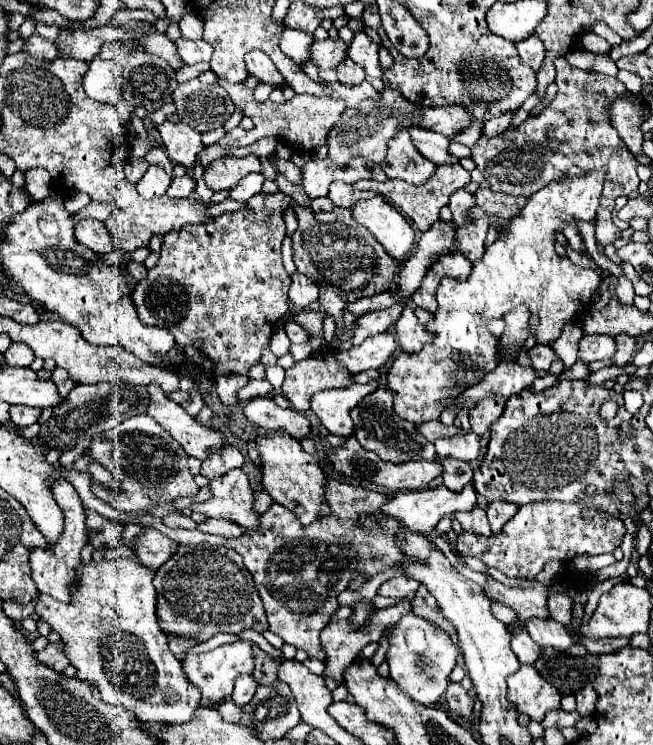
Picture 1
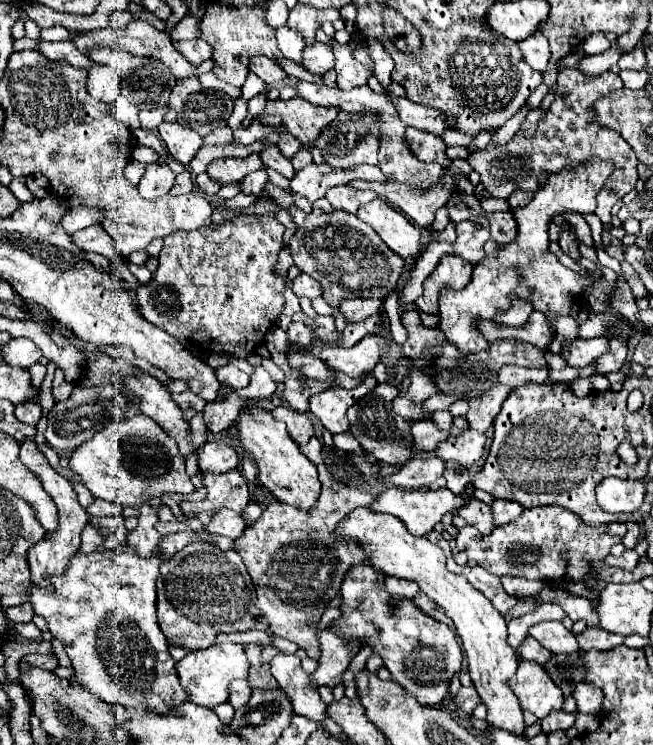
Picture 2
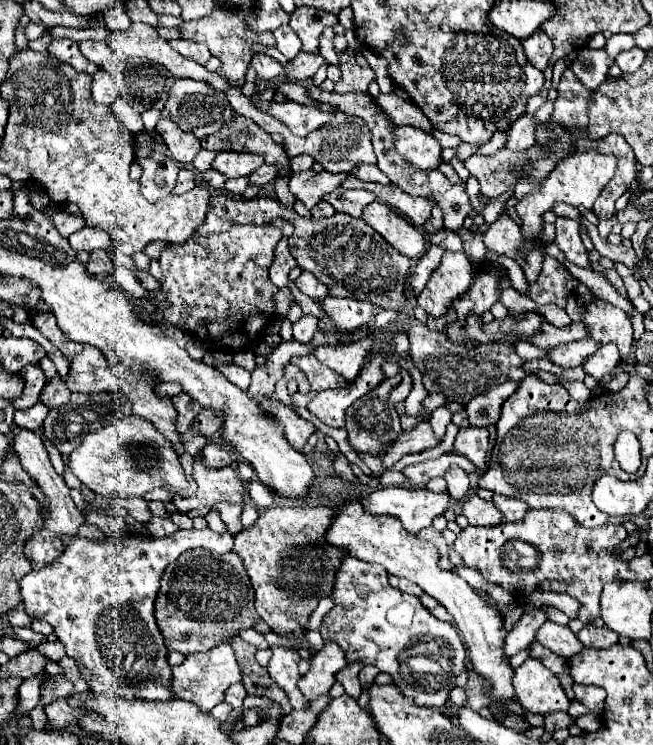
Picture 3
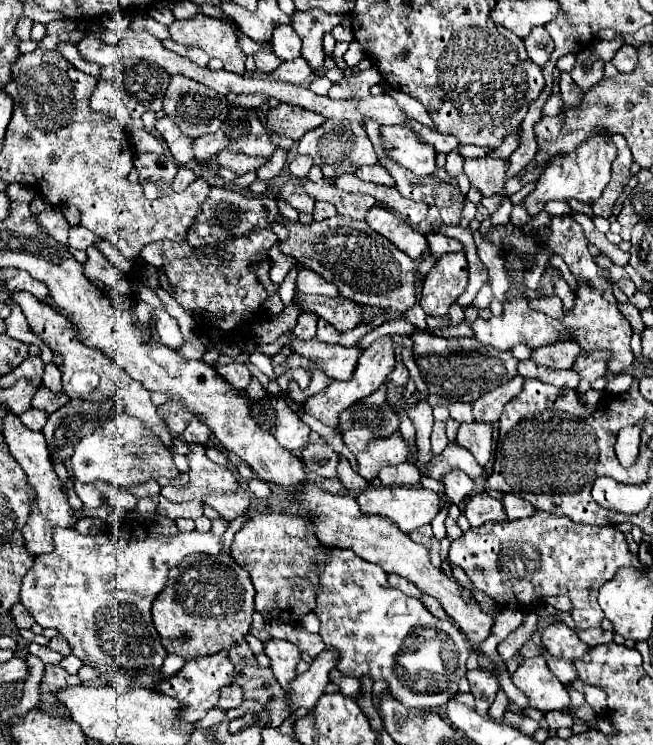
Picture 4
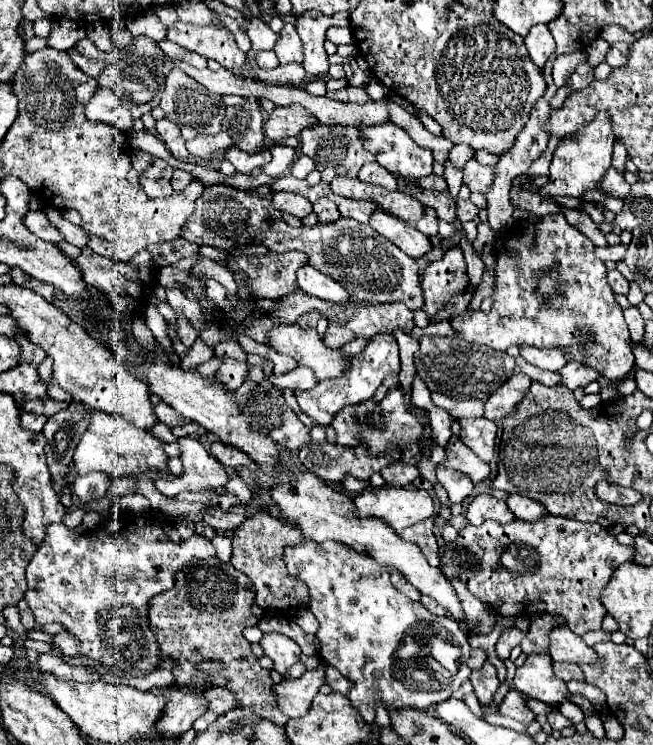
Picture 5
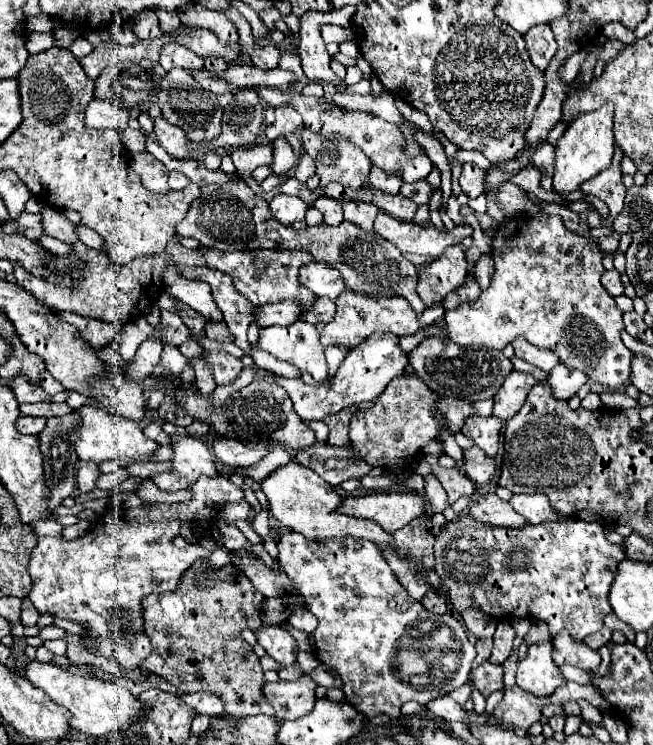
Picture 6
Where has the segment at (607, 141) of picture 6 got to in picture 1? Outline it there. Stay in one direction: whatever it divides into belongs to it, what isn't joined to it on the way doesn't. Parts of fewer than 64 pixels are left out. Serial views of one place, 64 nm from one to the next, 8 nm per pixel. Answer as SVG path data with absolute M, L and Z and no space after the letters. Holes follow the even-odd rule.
M586 172L580 178L554 180L544 186L528 198L526 206L512 220L512 226L486 248L478 262L474 262L466 282L456 282L452 278L440 282L436 292L438 310L434 320L426 324L428 332L434 334L432 344L424 344L416 354L400 352L386 376L388 388L394 390L394 410L400 418L414 424L438 420L444 410L440 400L458 396L466 388L466 384L450 378L458 360L470 360L482 366L484 372L496 368L498 338L488 332L486 320L502 318L514 306L524 304L540 318L536 328L538 344L548 344L560 336L566 322L578 320L590 308L590 296L602 280L600 268L580 268L568 258L560 258L554 252L554 230L562 228L564 222L594 220L602 184L604 172Z

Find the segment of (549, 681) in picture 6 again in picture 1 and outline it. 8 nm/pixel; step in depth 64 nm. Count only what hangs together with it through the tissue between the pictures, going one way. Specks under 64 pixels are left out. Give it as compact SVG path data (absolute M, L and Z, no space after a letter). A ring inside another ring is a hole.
M524 664L508 678L508 700L518 706L520 714L528 714L532 720L542 722L546 712L560 708L562 694L552 688L534 666Z

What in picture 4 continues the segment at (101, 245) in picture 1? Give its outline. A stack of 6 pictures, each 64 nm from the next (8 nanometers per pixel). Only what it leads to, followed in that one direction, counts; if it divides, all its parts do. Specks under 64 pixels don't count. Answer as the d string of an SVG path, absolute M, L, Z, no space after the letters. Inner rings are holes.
M72 226L70 228L70 240L68 240L68 246L72 248L78 248L78 250L86 250L88 246L92 246L96 240L96 234L90 232L90 230L84 230L82 226Z

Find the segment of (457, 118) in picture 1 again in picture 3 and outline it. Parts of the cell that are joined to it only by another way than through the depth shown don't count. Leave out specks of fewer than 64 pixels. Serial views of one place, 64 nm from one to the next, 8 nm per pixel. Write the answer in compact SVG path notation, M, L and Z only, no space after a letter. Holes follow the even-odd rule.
M394 92L380 94L376 98L376 104L378 104L378 108L384 108L386 116L396 126L414 126L414 128L420 128L424 132L430 132L432 130L432 124L424 116L424 112L420 108L416 108L410 100L396 96Z

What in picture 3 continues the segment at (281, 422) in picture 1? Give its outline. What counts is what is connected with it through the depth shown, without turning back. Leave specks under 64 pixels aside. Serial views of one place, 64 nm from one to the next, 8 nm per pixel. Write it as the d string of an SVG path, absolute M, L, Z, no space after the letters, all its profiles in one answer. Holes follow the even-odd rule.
M278 400L272 402L270 414L272 414L276 420L282 422L282 426L284 426L284 436L286 436L288 444L292 444L292 448L296 448L296 450L302 450L304 444L306 444L306 440L308 440L308 436L316 430L312 422L300 418L298 414L292 412L292 408L288 408L286 404L282 404L282 402L278 402Z

